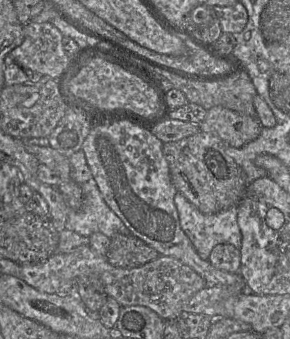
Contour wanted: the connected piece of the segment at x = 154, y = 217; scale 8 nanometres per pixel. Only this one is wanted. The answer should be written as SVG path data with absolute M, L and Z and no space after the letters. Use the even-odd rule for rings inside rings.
M120 120L111 125L92 127L82 145L82 150L104 201L133 236L155 249L160 256L176 258L192 268L205 280L207 286L241 287L246 291L244 280L239 273L216 269L208 260L203 260L181 229L174 204L177 190L171 180L169 164L163 155L163 144L151 131L129 121Z

